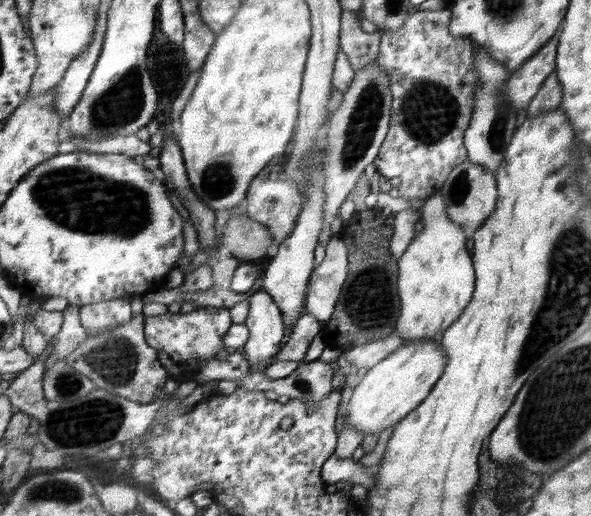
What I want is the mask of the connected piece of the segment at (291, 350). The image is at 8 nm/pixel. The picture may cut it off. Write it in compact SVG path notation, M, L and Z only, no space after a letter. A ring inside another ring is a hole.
M301 314L292 328L289 341L275 354L272 363L278 361L303 362L312 339L321 331L321 323L311 314Z

